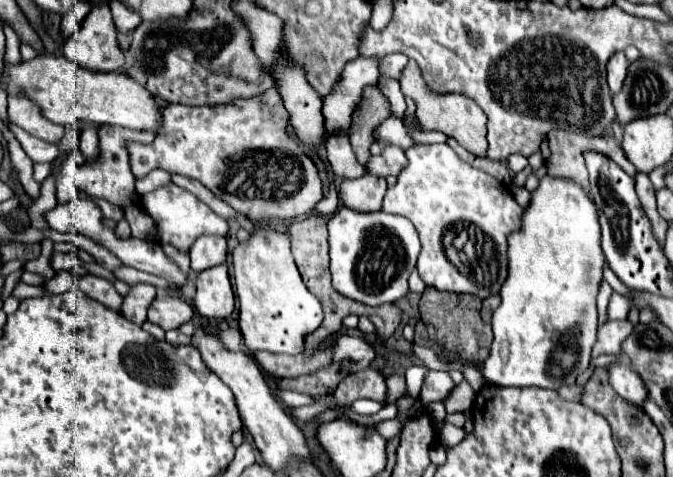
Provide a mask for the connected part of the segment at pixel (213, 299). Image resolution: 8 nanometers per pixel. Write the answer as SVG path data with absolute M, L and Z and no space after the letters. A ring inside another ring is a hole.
M226 265L196 275L194 305L200 315L214 319L226 319L234 311L234 291Z

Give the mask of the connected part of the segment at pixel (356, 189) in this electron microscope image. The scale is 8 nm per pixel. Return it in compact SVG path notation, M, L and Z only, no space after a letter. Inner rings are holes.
M366 173L358 179L344 179L340 199L346 207L358 211L380 211L386 193L386 179Z

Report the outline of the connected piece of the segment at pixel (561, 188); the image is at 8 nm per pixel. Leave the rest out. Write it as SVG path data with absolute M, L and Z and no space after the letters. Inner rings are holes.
M550 175L542 177L538 189L532 193L530 207L524 211L522 229L508 235L508 259L508 279L500 291L502 303L492 317L494 343L482 367L484 379L504 387L540 389L560 389L562 385L576 383L576 377L586 371L596 343L596 293L604 267L598 211L590 195L582 193L582 187L574 185L574 181L560 181Z

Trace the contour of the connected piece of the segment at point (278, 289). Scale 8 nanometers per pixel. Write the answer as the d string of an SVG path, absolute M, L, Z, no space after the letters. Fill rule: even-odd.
M274 227L258 229L250 235L250 239L234 249L234 279L236 279L236 293L240 301L240 331L244 337L244 345L250 349L250 353L256 351L268 351L268 353L284 353L284 355L302 355L306 351L304 339L314 329L318 329L322 317L322 305L320 301L306 289L298 267L294 263L292 251L290 251L290 237L288 233L280 233Z

